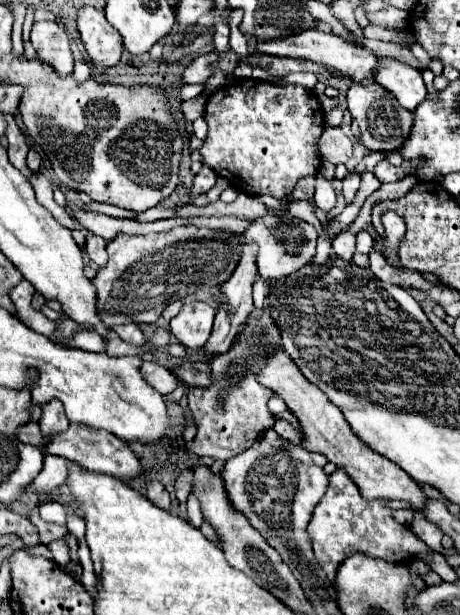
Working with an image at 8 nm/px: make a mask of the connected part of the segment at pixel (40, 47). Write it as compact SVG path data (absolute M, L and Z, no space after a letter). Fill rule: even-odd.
M36 21L30 33L36 53L56 69L72 69L74 57L66 29L58 21Z

